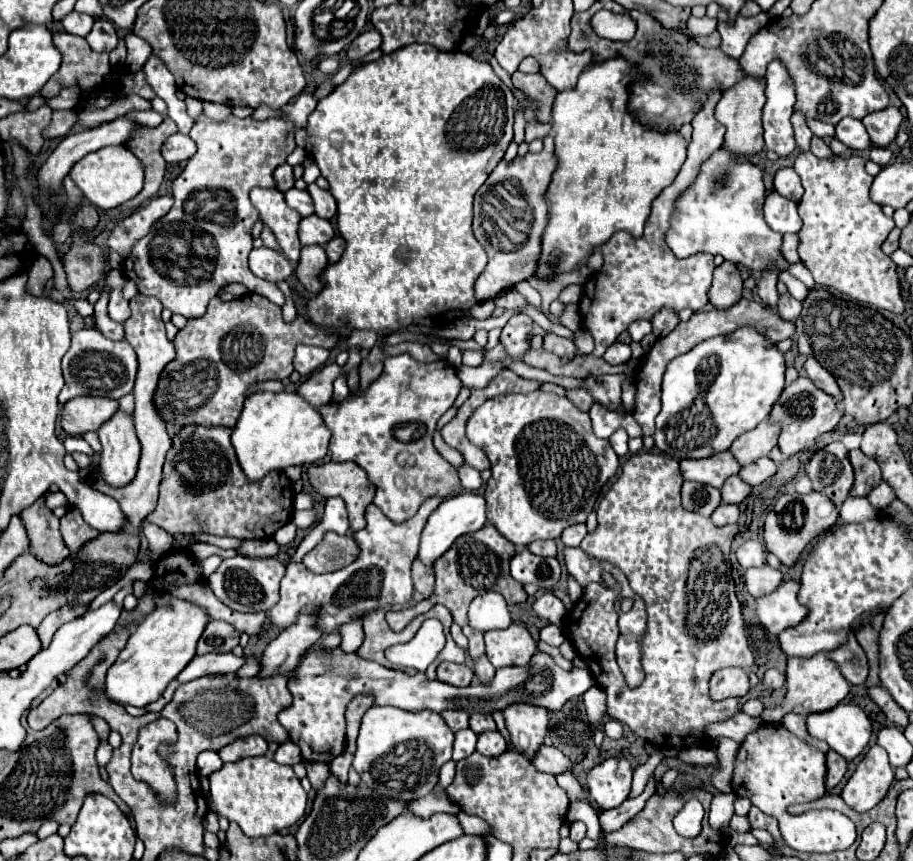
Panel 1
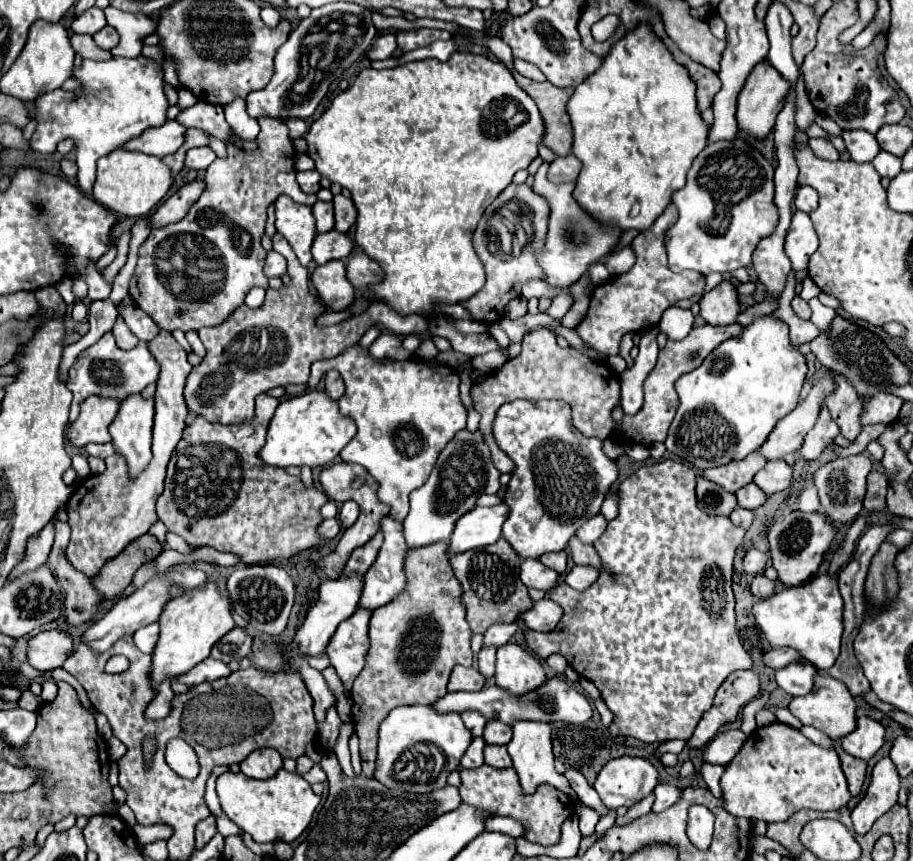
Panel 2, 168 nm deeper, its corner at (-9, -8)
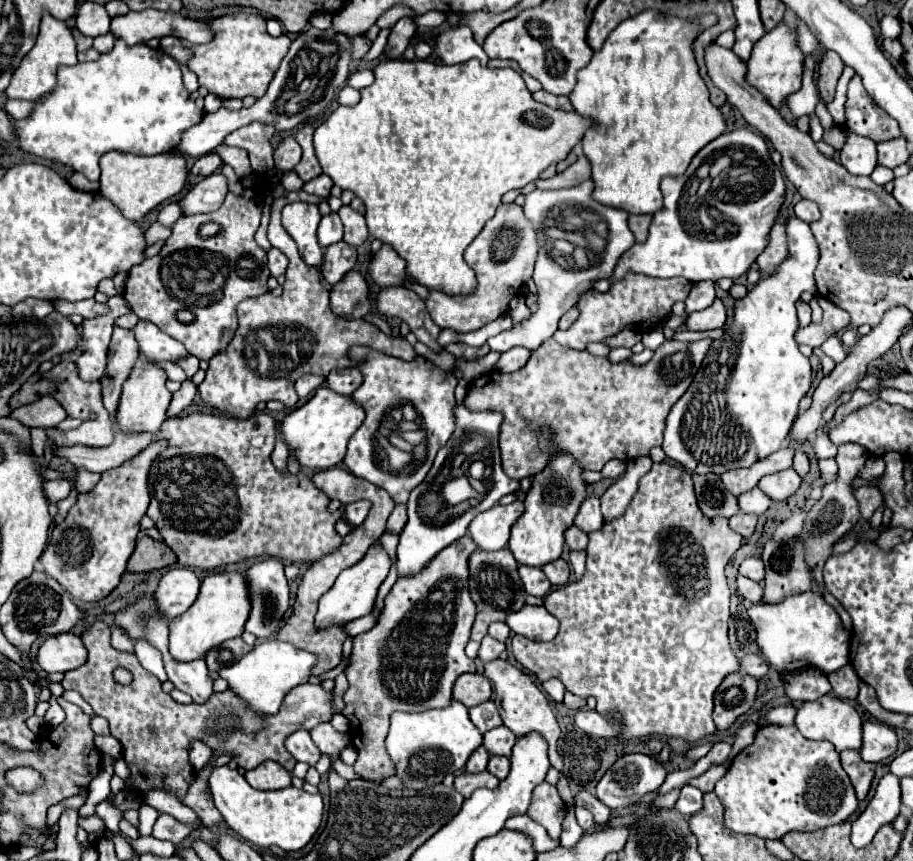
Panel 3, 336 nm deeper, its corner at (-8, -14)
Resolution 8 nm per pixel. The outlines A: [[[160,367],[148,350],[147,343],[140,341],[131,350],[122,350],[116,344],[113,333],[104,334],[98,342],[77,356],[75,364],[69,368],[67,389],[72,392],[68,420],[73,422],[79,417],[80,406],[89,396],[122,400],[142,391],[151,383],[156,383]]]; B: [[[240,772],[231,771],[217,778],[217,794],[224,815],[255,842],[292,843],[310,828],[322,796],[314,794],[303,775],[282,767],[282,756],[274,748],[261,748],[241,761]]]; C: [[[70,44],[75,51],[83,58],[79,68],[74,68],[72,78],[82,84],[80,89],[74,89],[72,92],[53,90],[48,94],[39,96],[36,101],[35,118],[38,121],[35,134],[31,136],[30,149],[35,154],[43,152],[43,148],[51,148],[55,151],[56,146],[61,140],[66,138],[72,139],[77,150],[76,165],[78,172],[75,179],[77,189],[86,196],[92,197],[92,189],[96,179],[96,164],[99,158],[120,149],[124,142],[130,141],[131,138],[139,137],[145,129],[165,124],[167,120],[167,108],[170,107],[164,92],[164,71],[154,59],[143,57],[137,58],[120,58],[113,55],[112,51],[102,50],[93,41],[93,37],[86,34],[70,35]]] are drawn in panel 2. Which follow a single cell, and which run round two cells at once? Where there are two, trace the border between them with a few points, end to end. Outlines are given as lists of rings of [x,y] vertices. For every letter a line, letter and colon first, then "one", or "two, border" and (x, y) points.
A: one
B: two, border (281, 766), (273, 775), (262, 779), (253, 778), (247, 776), (242, 771), (240, 772)
C: two, border (114, 56), (106, 60), (85, 59), (83, 61)

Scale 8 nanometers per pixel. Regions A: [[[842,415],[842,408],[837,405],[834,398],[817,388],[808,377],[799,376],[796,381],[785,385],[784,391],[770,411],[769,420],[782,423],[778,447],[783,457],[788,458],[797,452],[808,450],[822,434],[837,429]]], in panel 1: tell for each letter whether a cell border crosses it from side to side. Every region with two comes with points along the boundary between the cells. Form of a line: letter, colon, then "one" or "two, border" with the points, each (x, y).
A: one

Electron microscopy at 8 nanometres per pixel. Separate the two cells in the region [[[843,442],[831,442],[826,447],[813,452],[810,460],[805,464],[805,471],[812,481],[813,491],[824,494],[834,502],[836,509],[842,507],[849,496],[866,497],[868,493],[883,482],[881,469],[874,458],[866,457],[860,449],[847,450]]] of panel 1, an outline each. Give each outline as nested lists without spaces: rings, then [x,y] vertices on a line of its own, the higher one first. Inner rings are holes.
[[[834,441],[818,452],[813,452],[813,456],[805,464],[813,491],[830,498],[837,510],[848,499],[855,478],[849,450],[842,443]]]
[[[860,449],[849,451],[849,458],[855,475],[849,496],[866,497],[874,487],[883,482],[880,465],[874,458],[866,457]]]

